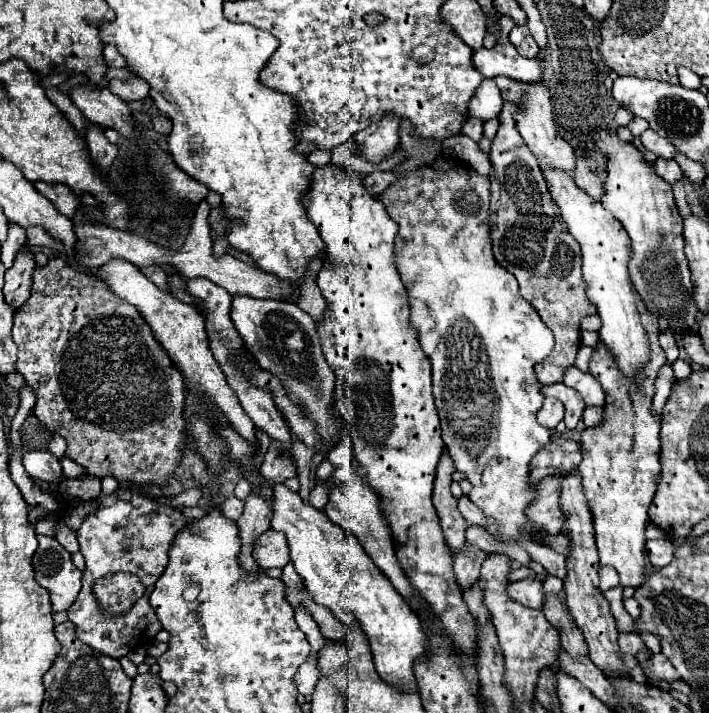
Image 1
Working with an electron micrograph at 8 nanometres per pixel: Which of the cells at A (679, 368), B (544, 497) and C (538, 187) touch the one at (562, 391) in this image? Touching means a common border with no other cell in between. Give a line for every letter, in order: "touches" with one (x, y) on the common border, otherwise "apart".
A: apart
B: apart
C: touches (551, 384)

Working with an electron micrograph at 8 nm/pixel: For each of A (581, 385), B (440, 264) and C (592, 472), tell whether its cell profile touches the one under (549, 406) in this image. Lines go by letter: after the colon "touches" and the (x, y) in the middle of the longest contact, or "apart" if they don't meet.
A: apart
B: touches (538, 421)
C: apart

